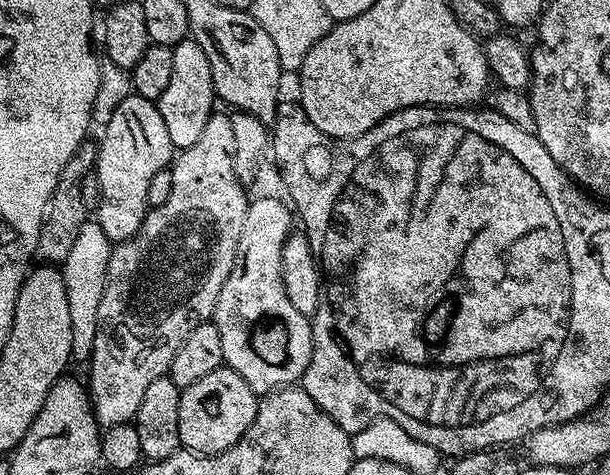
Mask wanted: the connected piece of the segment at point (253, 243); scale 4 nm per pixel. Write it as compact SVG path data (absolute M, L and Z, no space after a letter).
M255 197L250 201L233 267L219 292L211 319L219 328L224 365L239 372L259 396L300 383L313 351L310 319L291 305L283 288L283 244L294 229L295 214L282 202L277 198Z

